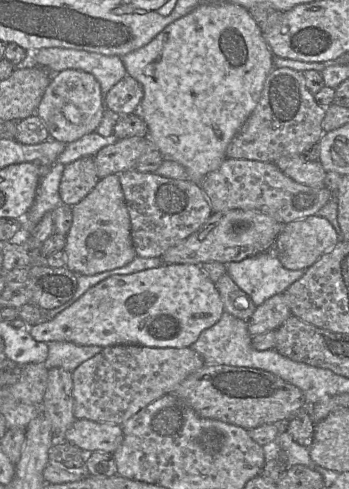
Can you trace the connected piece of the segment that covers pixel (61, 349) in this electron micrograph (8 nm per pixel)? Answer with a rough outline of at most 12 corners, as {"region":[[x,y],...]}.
{"region":[[48,342],[47,369],[73,372],[100,346]]}

